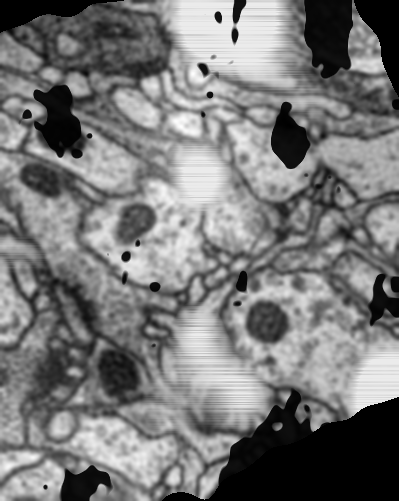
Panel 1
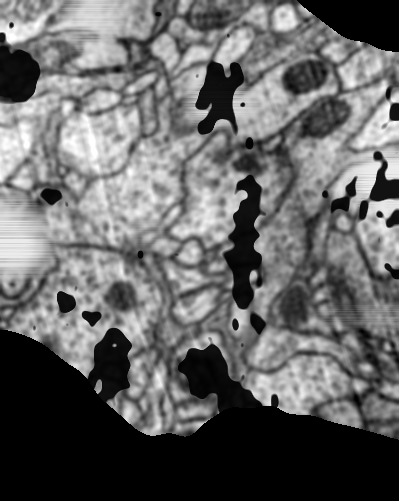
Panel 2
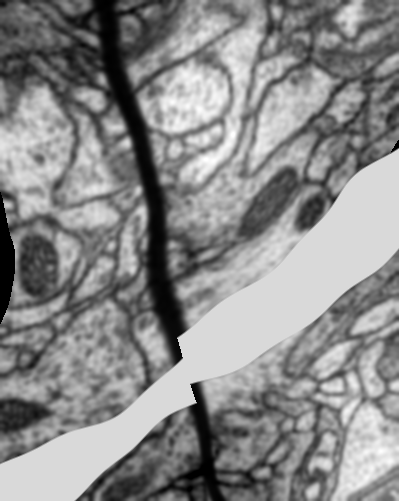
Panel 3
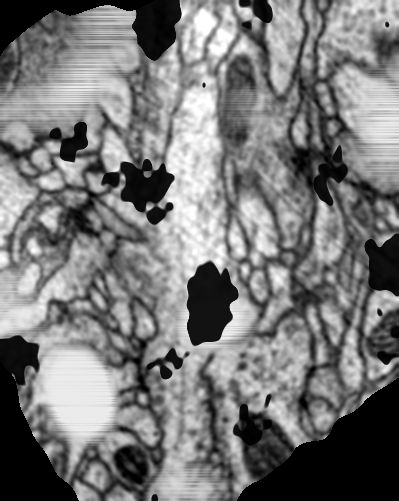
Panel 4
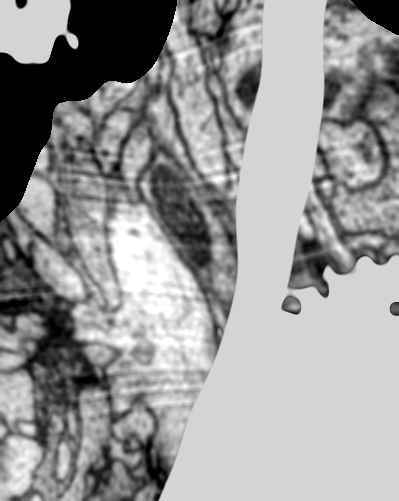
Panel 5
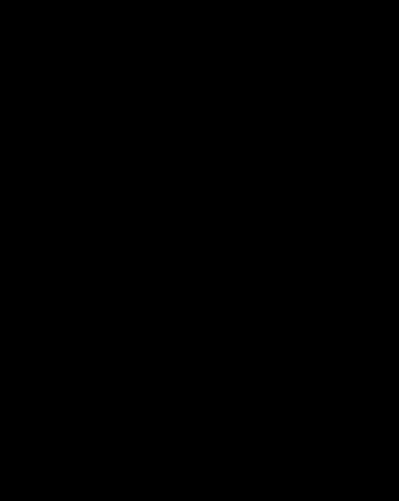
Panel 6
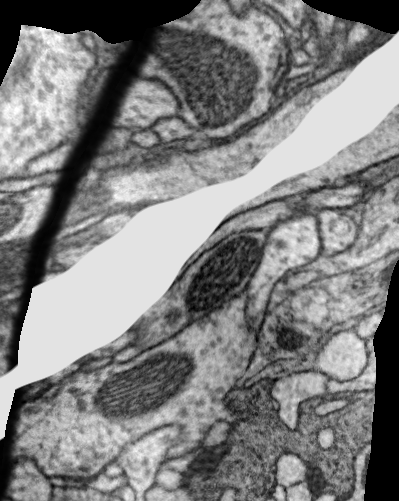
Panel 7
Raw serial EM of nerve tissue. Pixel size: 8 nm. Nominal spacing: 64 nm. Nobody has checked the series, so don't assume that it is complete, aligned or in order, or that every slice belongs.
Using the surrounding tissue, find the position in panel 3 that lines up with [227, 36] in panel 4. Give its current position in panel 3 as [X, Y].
[316, 161]

